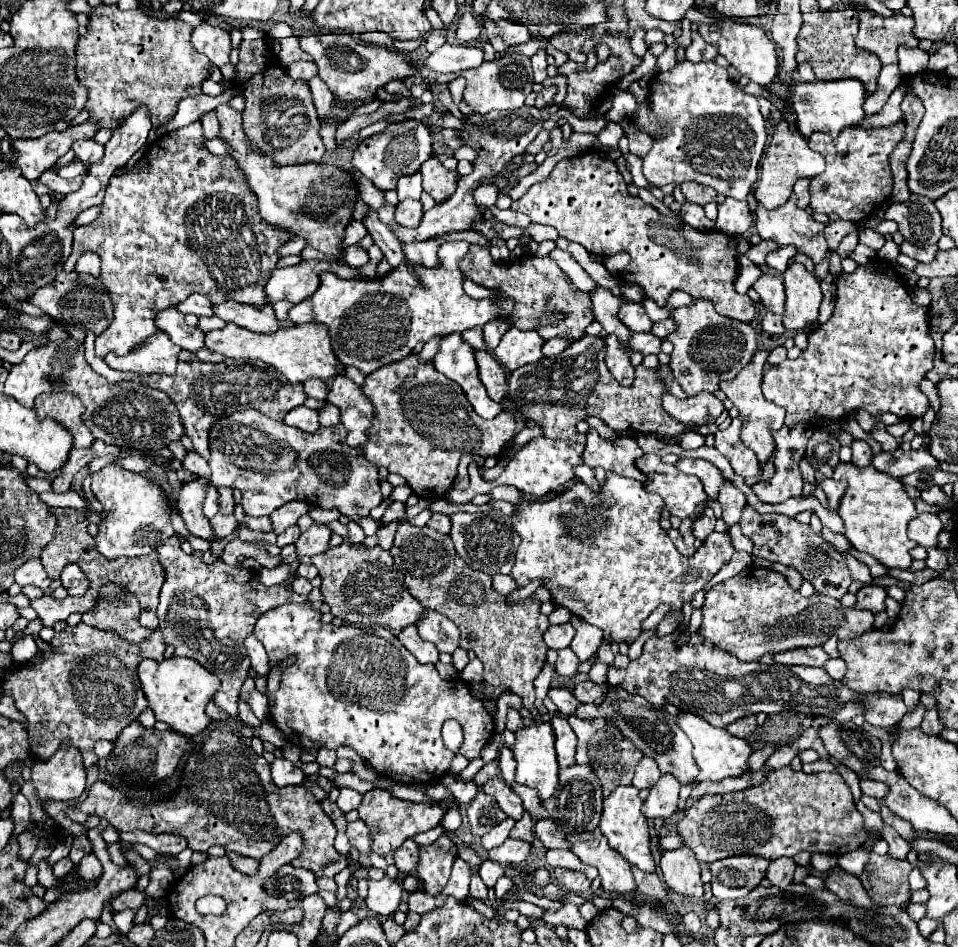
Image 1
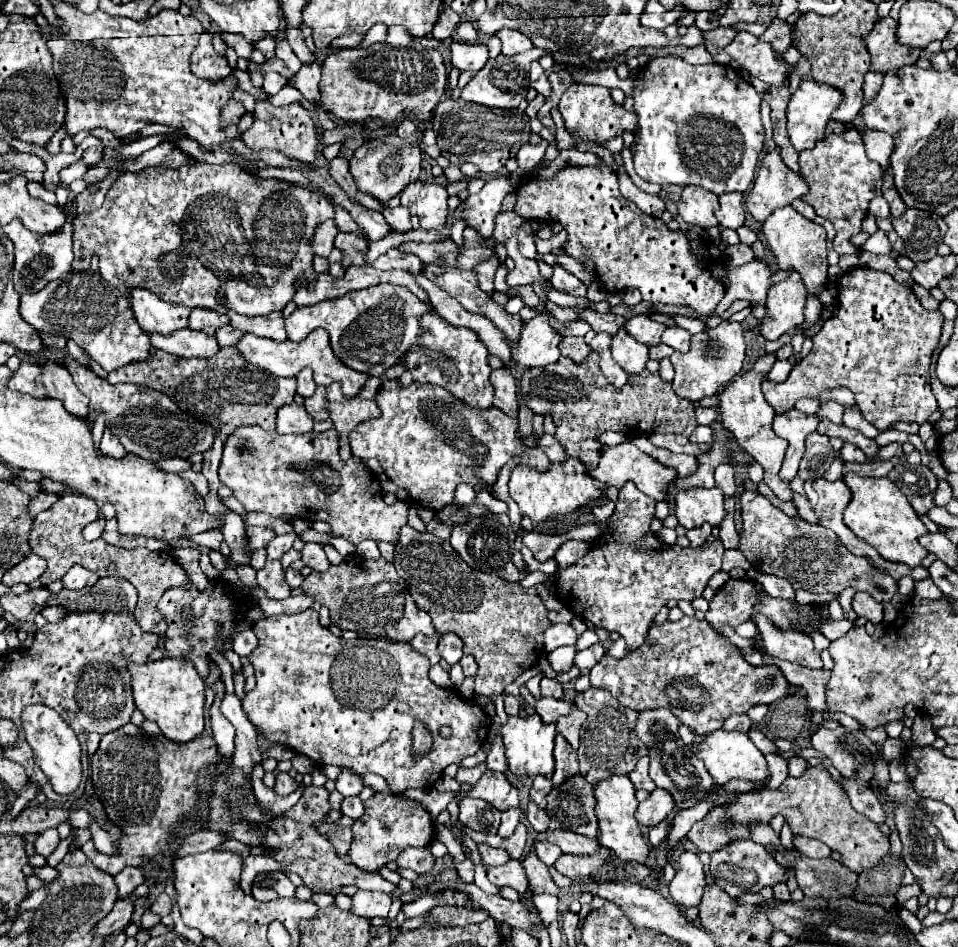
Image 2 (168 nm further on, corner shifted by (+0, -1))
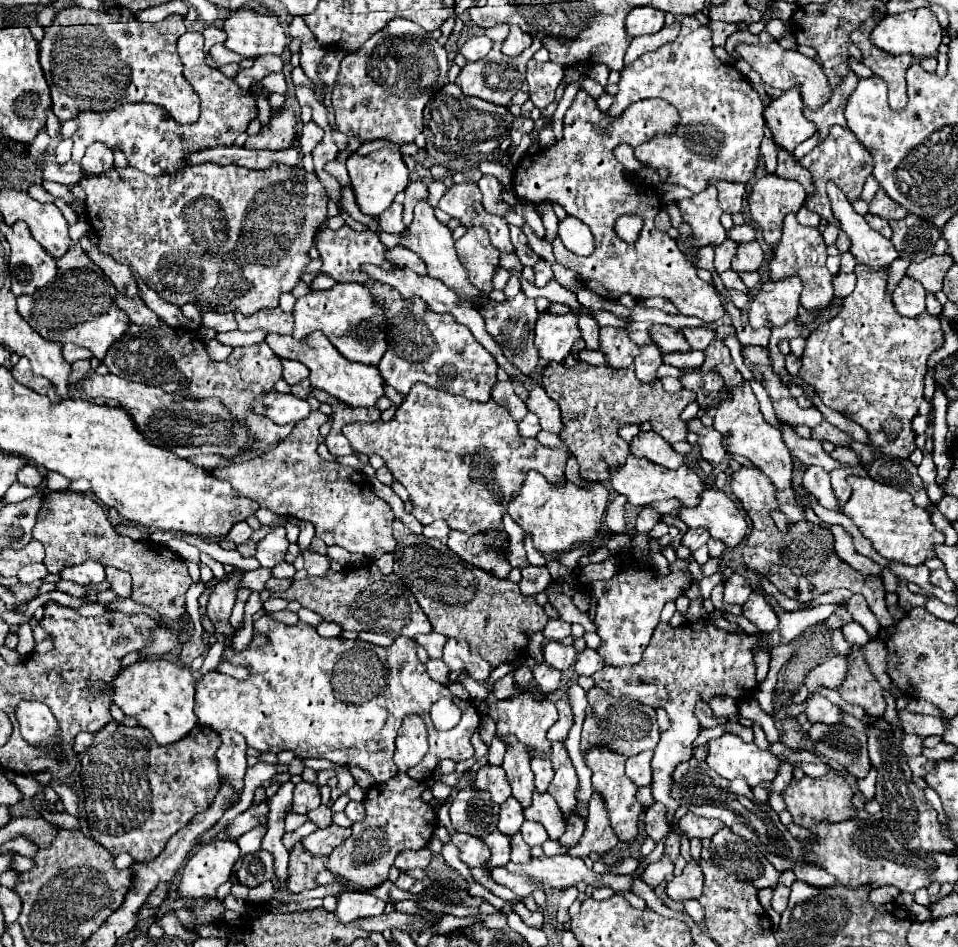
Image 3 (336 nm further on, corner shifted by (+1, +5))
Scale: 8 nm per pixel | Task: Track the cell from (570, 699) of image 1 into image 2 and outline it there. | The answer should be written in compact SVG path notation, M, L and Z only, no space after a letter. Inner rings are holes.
M542 678L540 682L540 694L542 696L552 696L552 698L560 698L562 696L562 684L554 678Z

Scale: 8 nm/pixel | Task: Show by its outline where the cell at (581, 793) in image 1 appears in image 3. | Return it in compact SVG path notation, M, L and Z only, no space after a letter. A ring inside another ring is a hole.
M575 810L573 814L569 814L569 822L567 822L567 832L563 834L563 838L559 838L565 846L571 846L575 842L579 842L579 838L583 836L585 832L585 818L579 816L579 812Z

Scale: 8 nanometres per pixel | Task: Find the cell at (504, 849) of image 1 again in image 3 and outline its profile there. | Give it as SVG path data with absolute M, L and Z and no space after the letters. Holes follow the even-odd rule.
M453 834L453 844L461 850L461 860L471 868L485 868L491 858L491 850L487 848L483 838L473 834Z

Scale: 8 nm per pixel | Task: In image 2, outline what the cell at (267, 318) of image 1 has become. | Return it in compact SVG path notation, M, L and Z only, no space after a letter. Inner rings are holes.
M228 312L230 324L236 330L242 330L246 334L262 336L262 338L272 338L272 340L286 340L286 330L284 330L284 316L282 312L274 312L268 316L240 316L236 312Z

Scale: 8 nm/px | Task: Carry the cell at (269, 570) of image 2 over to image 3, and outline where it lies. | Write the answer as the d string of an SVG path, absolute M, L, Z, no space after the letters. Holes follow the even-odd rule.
M257 568L257 570L253 570L253 572L245 572L243 586L249 588L249 590L261 592L261 590L265 590L265 584L267 584L267 580L269 580L271 576L273 576L273 574L271 574L271 570L267 570L267 568Z

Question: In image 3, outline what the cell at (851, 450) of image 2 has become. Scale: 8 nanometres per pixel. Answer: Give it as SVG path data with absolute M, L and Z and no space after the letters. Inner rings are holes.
M837 446L837 448L831 452L831 456L833 456L835 460L843 462L843 464L849 464L849 466L857 466L857 464L859 464L857 454L855 454L849 446Z

